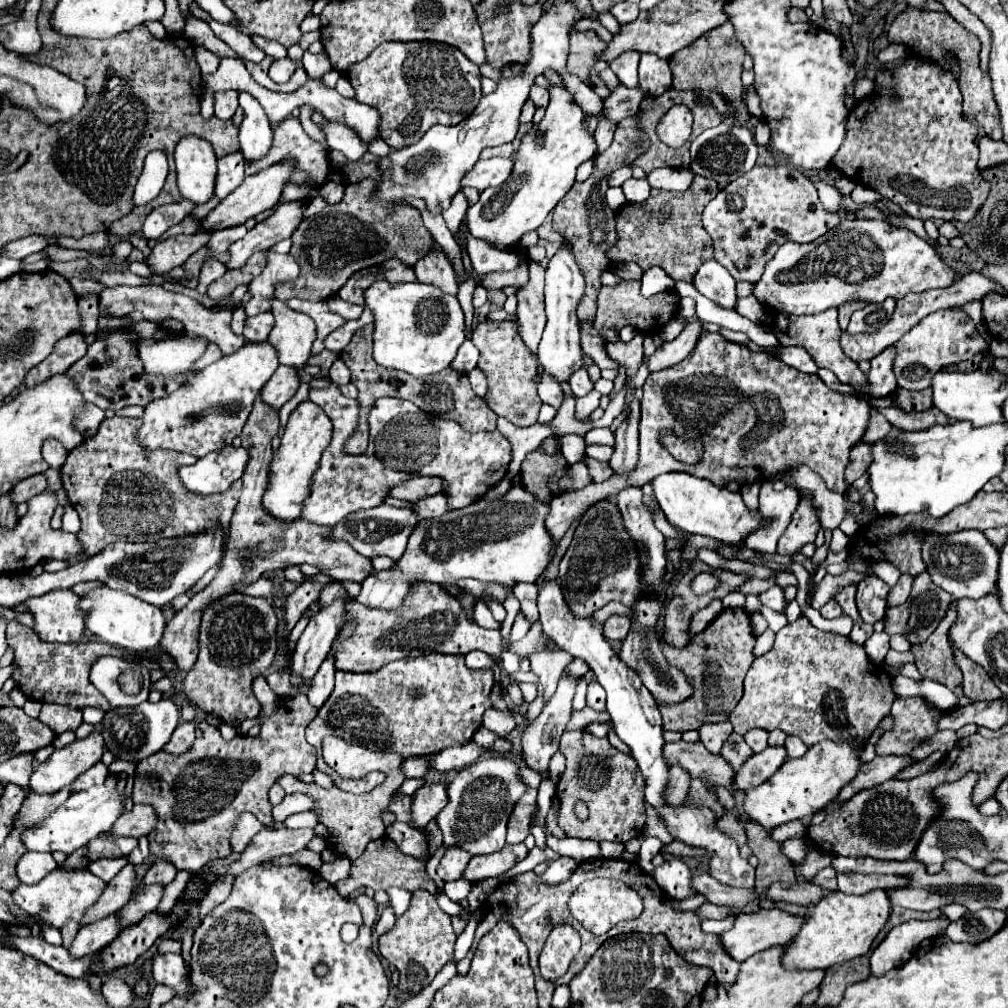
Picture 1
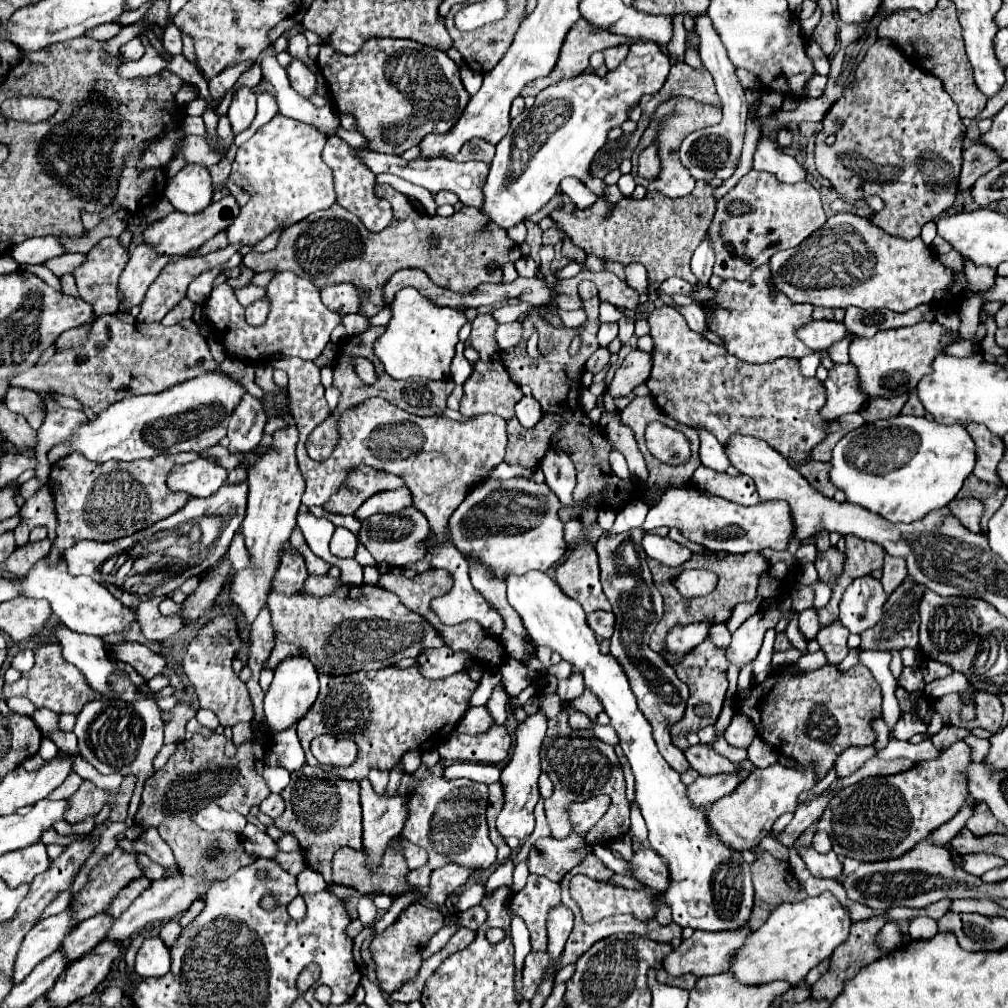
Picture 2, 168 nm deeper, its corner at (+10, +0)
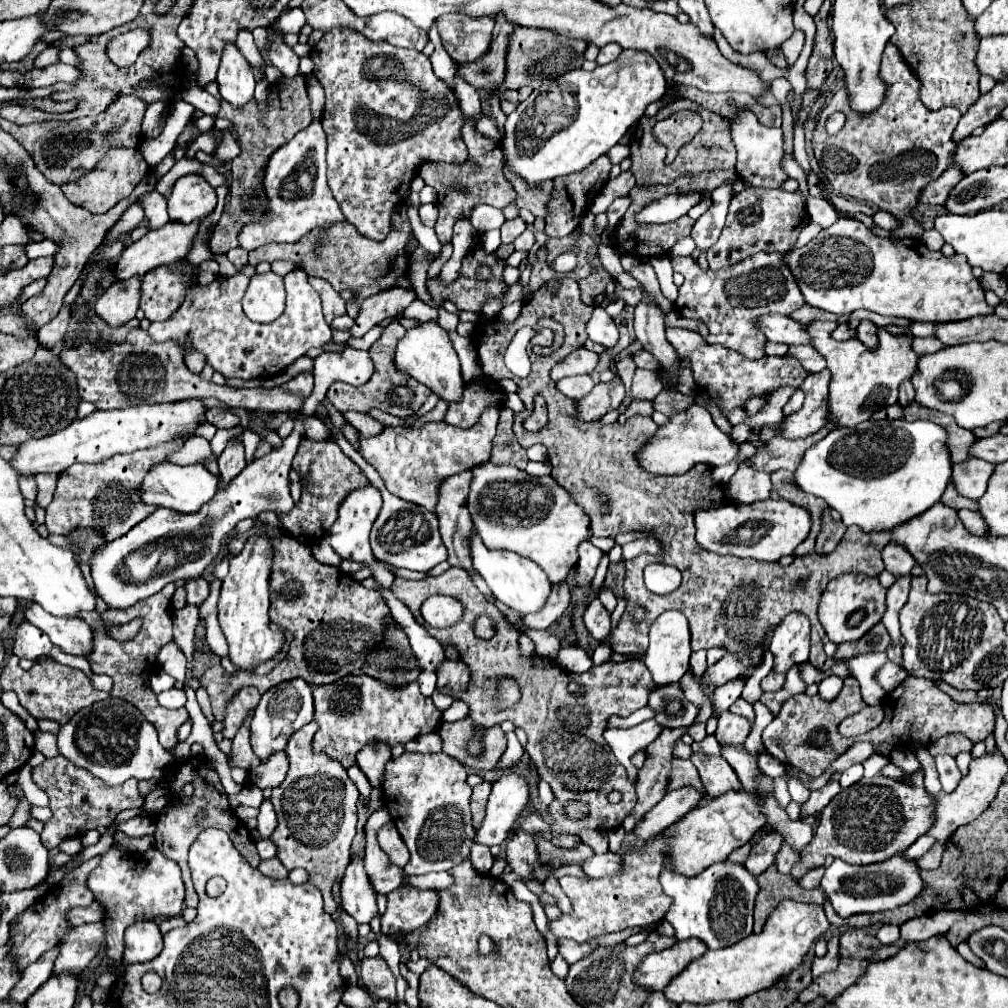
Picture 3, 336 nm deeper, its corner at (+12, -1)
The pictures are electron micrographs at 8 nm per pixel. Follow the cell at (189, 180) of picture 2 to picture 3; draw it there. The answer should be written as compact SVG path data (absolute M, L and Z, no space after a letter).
M187 174L175 182L167 204L171 220L189 224L209 216L217 204L217 196L201 174Z

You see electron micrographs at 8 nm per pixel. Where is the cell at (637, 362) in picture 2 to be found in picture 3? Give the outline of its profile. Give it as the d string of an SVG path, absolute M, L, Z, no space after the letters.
M615 378L613 382L599 382L587 396L579 400L579 418L581 420L597 420L605 416L609 410L615 410L621 406L625 398L625 388L621 378Z

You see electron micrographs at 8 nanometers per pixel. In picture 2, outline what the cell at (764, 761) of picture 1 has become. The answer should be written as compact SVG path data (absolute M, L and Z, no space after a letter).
M739 769L735 775L713 775L713 777L697 777L691 785L687 785L687 799L693 807L707 807L719 797L729 795L745 773Z

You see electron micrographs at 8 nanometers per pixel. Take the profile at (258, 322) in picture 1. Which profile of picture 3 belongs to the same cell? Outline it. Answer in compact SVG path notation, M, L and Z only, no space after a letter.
M267 272L255 274L243 296L243 312L249 320L271 322L285 310L285 288L283 278Z

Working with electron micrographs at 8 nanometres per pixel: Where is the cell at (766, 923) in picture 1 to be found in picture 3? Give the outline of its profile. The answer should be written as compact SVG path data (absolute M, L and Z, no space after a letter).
M689 938L683 942L675 942L675 946L649 954L635 972L635 982L651 988L651 990L663 990L675 974L681 974L695 958L703 956L707 952L707 946L699 942L697 938Z

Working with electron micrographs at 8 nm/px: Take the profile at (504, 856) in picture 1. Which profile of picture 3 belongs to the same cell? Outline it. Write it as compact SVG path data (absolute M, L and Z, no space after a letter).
M401 886L387 896L387 912L381 914L383 934L413 932L435 916L439 904L437 890L419 890L415 886Z

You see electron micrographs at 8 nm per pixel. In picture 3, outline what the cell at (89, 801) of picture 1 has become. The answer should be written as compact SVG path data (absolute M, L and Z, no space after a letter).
M25 764L25 766L17 772L17 774L19 774L17 784L21 786L21 790L23 790L23 794L25 794L25 798L27 798L29 802L33 802L35 806L49 806L47 794L45 794L39 786L35 786L35 782L31 780L31 770L33 770L33 766Z

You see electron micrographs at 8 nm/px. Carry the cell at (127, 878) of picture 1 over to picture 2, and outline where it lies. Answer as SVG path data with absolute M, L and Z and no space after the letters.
M65 909L63 913L39 921L23 939L21 949L17 953L15 965L13 965L13 983L21 983L37 963L41 963L45 957L55 953L61 945L61 937L65 933L71 933L73 929L69 927L71 921L71 909Z

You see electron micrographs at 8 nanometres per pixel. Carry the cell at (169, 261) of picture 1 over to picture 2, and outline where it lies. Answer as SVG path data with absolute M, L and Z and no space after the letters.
M141 243L131 251L131 259L119 277L119 311L129 311L141 305L149 285L157 279L157 273L171 261L171 257L157 257L149 245Z

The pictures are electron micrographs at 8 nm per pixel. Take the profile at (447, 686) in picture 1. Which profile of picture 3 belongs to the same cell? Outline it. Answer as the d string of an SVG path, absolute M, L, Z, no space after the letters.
M367 674L363 676L347 676L343 680L313 686L315 700L315 722L319 726L311 746L319 754L327 754L341 762L347 770L355 766L355 754L367 742L387 742L387 746L407 744L417 736L431 734L441 726L441 710L435 708L433 700L419 692L419 684L411 682L399 686L399 690L391 690L391 686L383 684L377 678Z

